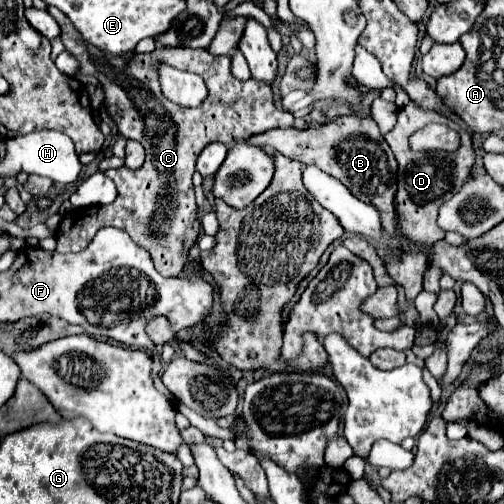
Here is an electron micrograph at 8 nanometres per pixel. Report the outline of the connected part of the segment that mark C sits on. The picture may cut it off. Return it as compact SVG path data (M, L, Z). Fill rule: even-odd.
M49 6L47 12L61 26L61 40L65 48L77 58L79 74L93 76L101 82L107 110L119 132L125 138L137 140L147 150L147 160L139 170L123 166L105 171L119 190L115 202L107 206L77 208L63 216L55 232L57 252L69 254L85 250L99 228L115 226L125 230L137 246L145 248L151 254L155 270L161 276L175 278L189 262L189 248L185 242L197 240L197 236L201 234L191 176L195 172L195 162L203 146L211 142L245 142L247 138L273 128L289 128L293 126L293 114L275 108L271 86L255 80L237 80L229 70L231 58L213 56L205 48L159 46L151 54L141 54L141 80L127 80L123 70L115 70L107 62L105 52L89 44L61 10ZM161 64L199 74L209 90L205 102L197 108L185 108L169 102L159 88Z

